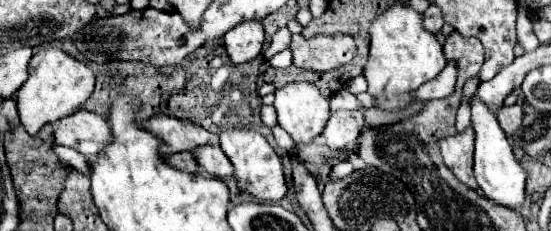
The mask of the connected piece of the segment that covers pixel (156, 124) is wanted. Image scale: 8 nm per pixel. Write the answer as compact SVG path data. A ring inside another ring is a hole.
M166 114L152 116L140 126L162 140L162 154L194 150L200 144L218 144L218 138L214 138L208 130L200 128L198 124L188 124L188 120L176 120Z

